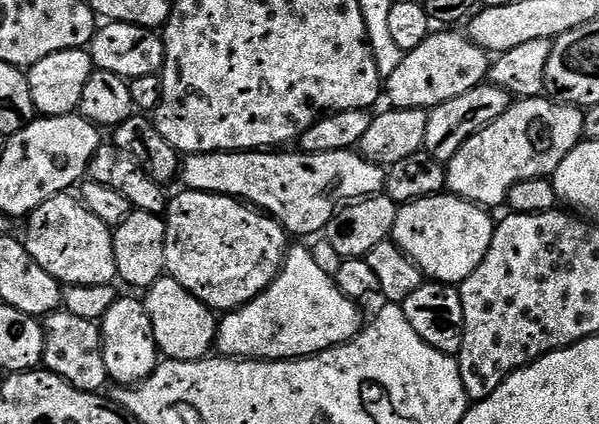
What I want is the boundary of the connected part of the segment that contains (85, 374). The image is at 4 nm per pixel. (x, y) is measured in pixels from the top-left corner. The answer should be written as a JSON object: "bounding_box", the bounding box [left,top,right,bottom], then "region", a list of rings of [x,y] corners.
{"bounding_box":[42,308,108,394],"region":[[[64,308],[45,315],[44,356],[42,366],[56,376],[60,376],[72,388],[83,390],[89,394],[105,391],[108,386],[108,368],[104,368],[104,348],[102,347],[102,328],[99,323],[84,320],[80,316],[72,316]]]}

